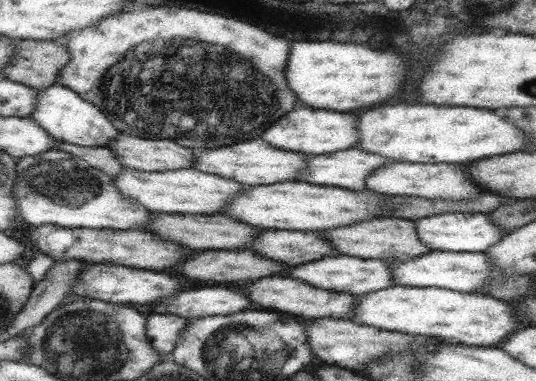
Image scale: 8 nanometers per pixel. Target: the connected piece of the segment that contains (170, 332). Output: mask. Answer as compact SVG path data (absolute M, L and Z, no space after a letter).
M159 313L151 314L146 318L146 333L152 347L161 355L170 356L176 349L177 342L180 341L181 334L185 331L185 326L189 325L189 320L179 315L159 315Z

